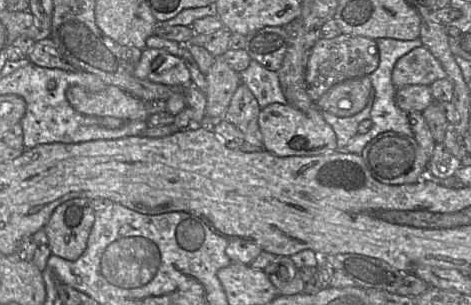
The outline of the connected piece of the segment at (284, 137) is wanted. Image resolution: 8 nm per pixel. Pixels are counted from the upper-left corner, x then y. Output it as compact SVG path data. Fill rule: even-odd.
M270 104L261 109L258 125L263 149L278 157L325 155L337 150L335 132L316 104L305 112L288 104Z

